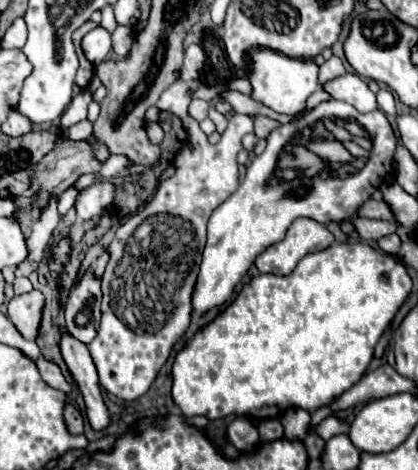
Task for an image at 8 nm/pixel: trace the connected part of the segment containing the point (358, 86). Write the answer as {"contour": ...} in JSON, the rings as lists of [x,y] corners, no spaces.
{"contour":[[[343,74],[331,82],[327,82],[325,90],[335,98],[355,106],[359,112],[377,110],[375,94],[367,88],[367,84],[357,74]]]}

